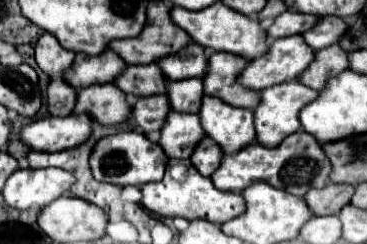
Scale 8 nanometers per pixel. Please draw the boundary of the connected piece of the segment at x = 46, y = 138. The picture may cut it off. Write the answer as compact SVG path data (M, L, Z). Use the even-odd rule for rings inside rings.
M87 115L45 117L21 129L21 139L41 153L55 153L83 145L93 133L93 119Z

